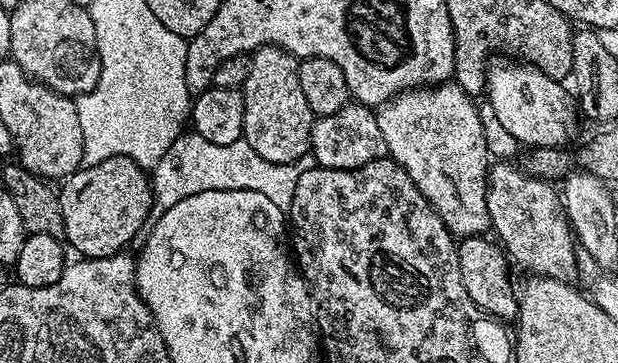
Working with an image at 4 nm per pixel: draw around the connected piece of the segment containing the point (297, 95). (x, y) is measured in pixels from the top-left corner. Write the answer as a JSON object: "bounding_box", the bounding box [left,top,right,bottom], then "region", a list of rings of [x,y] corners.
{"bounding_box":[243,45,315,166],"region":[[[263,45],[249,57],[249,74],[243,86],[245,106],[243,107],[243,139],[263,159],[271,159],[271,163],[291,163],[296,166],[301,156],[309,153],[311,127],[315,115],[311,107],[307,107],[307,99],[303,95],[303,87],[299,84],[299,61],[292,53],[277,45]]]}

